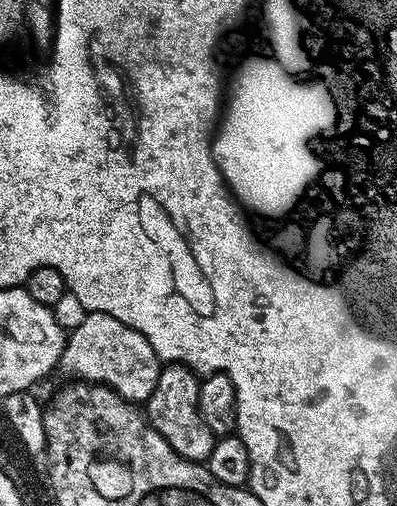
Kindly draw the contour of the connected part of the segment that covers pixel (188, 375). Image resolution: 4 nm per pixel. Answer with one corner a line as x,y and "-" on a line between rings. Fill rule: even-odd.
168,364
161,369
158,384
154,384
154,392
146,403
146,417
151,426
182,456
191,462
207,463
210,452
214,448
217,435
206,428
198,408
198,392
201,379
187,365

